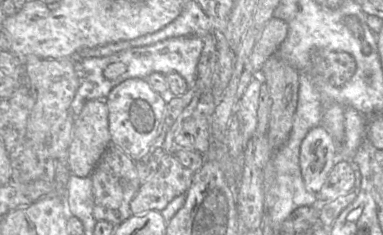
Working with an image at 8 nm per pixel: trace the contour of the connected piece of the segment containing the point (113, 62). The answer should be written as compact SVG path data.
M183 36L160 41L151 46L127 49L102 58L82 59L86 78L81 81L74 95L69 112L76 117L85 103L106 99L111 90L123 81L133 78L145 79L152 73L177 73L186 81L188 89L191 89L195 86L197 64L203 47L204 37Z

